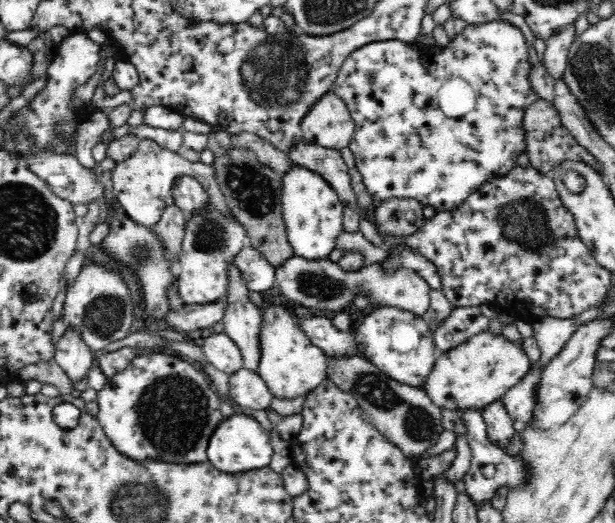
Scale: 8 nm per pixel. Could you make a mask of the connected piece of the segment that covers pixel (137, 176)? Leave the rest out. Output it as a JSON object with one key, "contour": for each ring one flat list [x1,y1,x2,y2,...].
{"contour":[[144,139,144,141,140,143,140,147,138,147,138,149,136,149,136,151,128,157,128,159,117,162,116,167,111,170,111,173,115,199,118,200,118,203,122,205,123,209,126,210,126,213,128,213,134,221,137,221,142,225,154,226,161,218,163,209,166,209,166,205,168,205,168,203,166,203,166,199,171,197,173,184,175,183,175,180,178,177,182,177,182,175,194,177,200,181,200,184,204,187,204,189,206,189,210,196,210,202,221,212,221,214,227,217,227,219,237,221,234,217,234,212,232,212,232,210,228,207,224,194,221,192,221,188,217,184,212,166,208,166,203,162,192,163,191,161,184,159,179,153,162,147,162,145,152,141,151,139]]}

